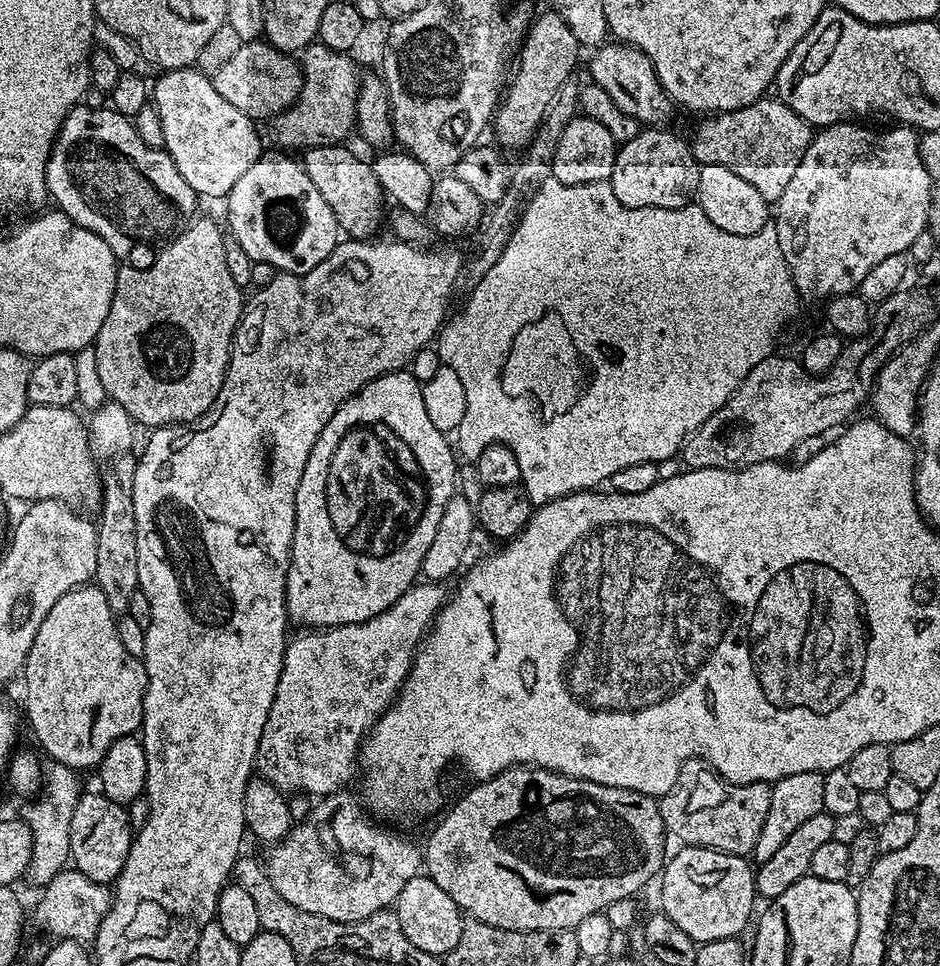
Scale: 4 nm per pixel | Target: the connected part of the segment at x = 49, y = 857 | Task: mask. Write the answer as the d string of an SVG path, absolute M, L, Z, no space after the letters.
M48 760L43 765L42 791L31 802L25 803L22 819L30 826L32 853L26 880L43 890L59 872L69 867L72 859L70 850L70 818L74 818L74 806L78 806L82 795L77 769L57 760Z

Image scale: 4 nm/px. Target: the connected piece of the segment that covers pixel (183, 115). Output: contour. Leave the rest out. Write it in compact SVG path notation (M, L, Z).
M170 68L155 77L150 88L150 100L158 118L162 118L164 151L170 154L178 174L190 182L197 197L227 197L234 182L254 166L262 155L257 125L242 110L230 106L218 90L214 90L211 75L199 68Z

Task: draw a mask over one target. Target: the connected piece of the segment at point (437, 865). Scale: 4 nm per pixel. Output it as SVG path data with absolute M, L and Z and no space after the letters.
M517 766L508 768L505 772L500 772L497 776L491 776L488 780L481 780L471 785L473 788L441 818L436 824L436 829L428 836L428 845L422 848L422 864L426 869L427 876L434 882L438 882L438 886L442 886L442 890L446 890L446 894L450 894L450 898L454 898L454 902L458 905L461 913L467 914L473 920L481 920L490 926L498 926L502 930L518 930L519 932L563 932L565 930L574 930L578 926L578 922L582 922L582 918L590 918L590 914L595 912L603 912L610 906L610 902L618 902L618 898L626 898L627 896L635 897L636 891L643 884L648 884L661 871L662 865L666 860L666 852L664 856L664 840L666 841L666 829L664 819L660 813L660 806L655 796L647 796L641 792L635 792L629 788L615 788L614 786L606 786L598 782L590 782L589 780L579 780L573 776L563 776L557 772L551 772L545 768L533 768L531 766Z

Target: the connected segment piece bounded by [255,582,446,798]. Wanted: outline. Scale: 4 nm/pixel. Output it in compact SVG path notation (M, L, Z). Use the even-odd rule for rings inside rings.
M417 582L412 585L408 591L402 594L402 598L398 598L398 602L394 602L386 610L382 610L382 614L378 614L374 618L370 618L366 622L358 622L357 624L343 624L337 628L321 628L319 630L304 630L301 636L293 635L289 639L284 649L284 665L282 666L282 674L278 678L278 690L274 694L274 702L270 706L270 714L266 718L266 726L262 730L262 738L258 742L258 750L256 751L256 767L259 779L270 782L278 791L285 794L293 794L292 792L305 792L308 796L316 796L315 798L323 798L332 795L334 792L347 789L348 783L352 780L352 775L358 772L358 757L360 754L360 746L364 742L364 737L372 731L376 725L376 719L392 705L393 700L400 694L400 688L408 678L408 672L412 669L412 660L416 657L416 650L420 647L421 640L428 635L436 616L440 613L441 608L446 603L446 592L444 596L445 585L440 582Z

